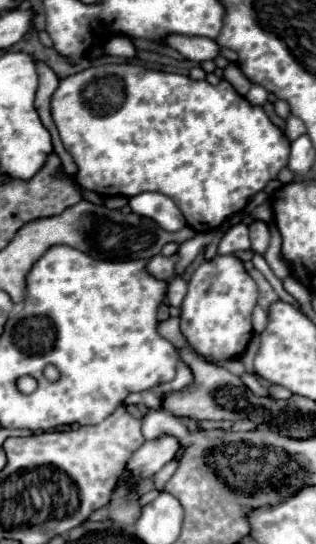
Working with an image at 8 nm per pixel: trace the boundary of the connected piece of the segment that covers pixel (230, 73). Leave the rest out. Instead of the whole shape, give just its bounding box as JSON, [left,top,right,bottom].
[225,63,251,95]

